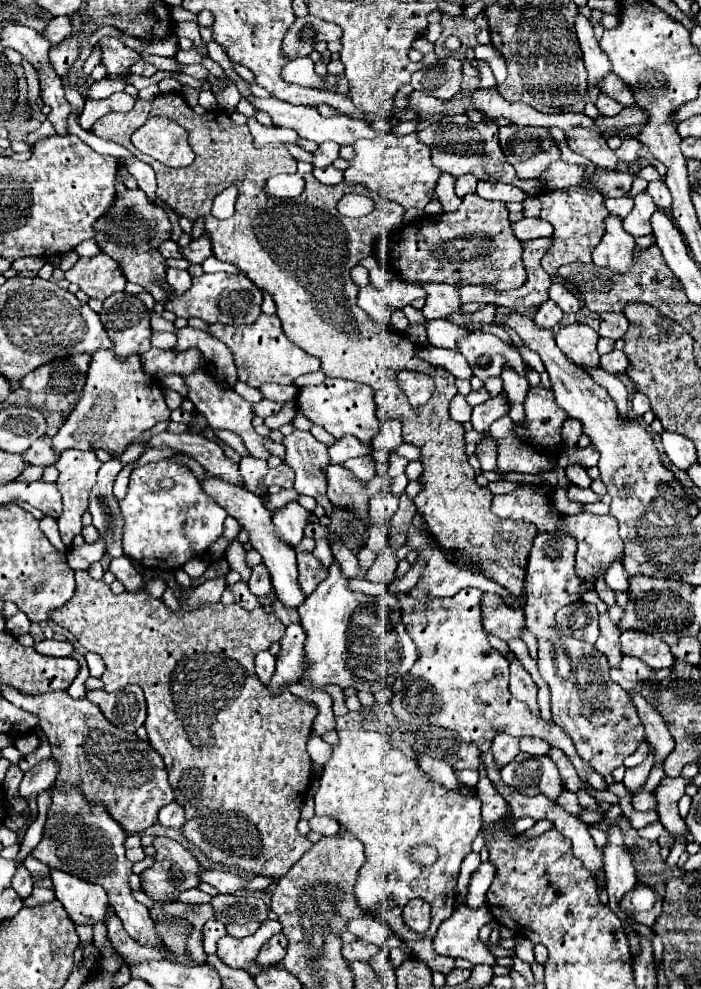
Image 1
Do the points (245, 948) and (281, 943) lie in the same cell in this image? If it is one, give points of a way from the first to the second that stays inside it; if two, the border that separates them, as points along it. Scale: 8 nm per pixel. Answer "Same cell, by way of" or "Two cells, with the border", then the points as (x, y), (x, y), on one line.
Two cells, with the border (262, 969), (255, 962), (259, 950), (267, 940), (282, 933)

